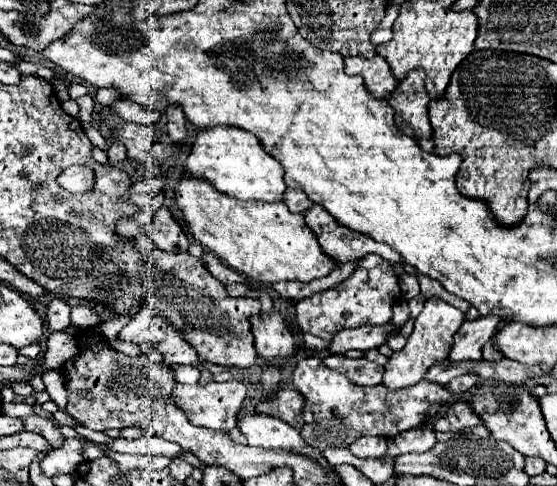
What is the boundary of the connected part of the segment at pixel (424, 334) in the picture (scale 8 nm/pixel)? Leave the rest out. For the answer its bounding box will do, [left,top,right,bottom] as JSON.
[383,297,465,389]

